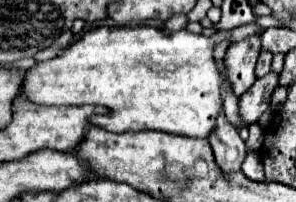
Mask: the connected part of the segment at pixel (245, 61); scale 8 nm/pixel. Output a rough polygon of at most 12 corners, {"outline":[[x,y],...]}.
{"outline":[[261,34],[227,48],[231,88],[237,96],[257,80]]}

